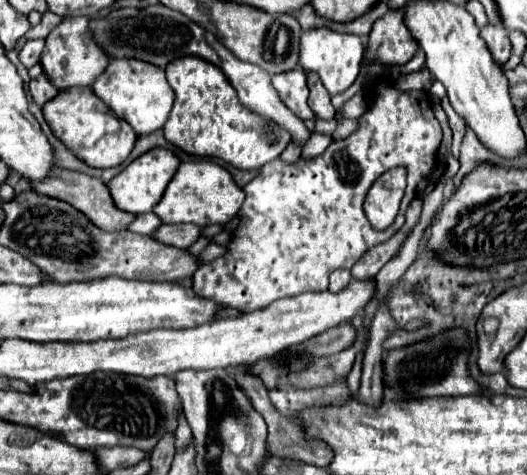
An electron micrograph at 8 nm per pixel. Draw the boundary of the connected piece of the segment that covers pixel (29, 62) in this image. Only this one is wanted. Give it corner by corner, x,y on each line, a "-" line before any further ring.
31,40
31,42
27,42
27,44
23,46
23,50
19,52
19,60
23,62
25,68
31,68
31,66
39,64
43,46
45,46
45,40

